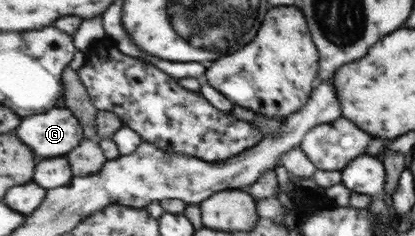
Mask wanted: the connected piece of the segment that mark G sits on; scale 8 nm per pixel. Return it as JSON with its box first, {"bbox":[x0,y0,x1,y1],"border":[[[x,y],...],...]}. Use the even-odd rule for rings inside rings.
{"bbox":[18,107,86,157],"border":[[[68,107],[26,117],[18,127],[18,135],[38,157],[66,155],[86,139],[81,121]]]}

